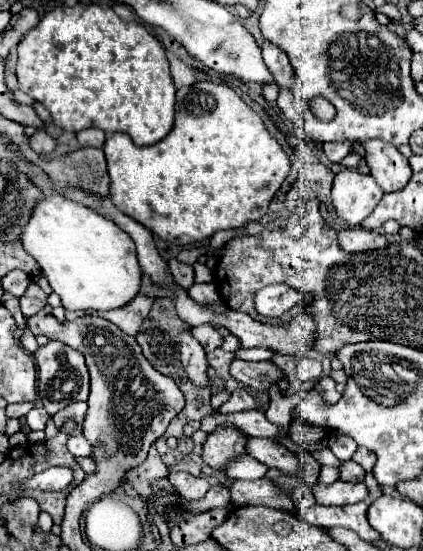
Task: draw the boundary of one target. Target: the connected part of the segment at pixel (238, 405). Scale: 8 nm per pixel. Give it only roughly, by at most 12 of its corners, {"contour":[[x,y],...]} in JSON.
{"contour":[[234,390],[218,412],[242,412],[258,408],[248,390]]}

